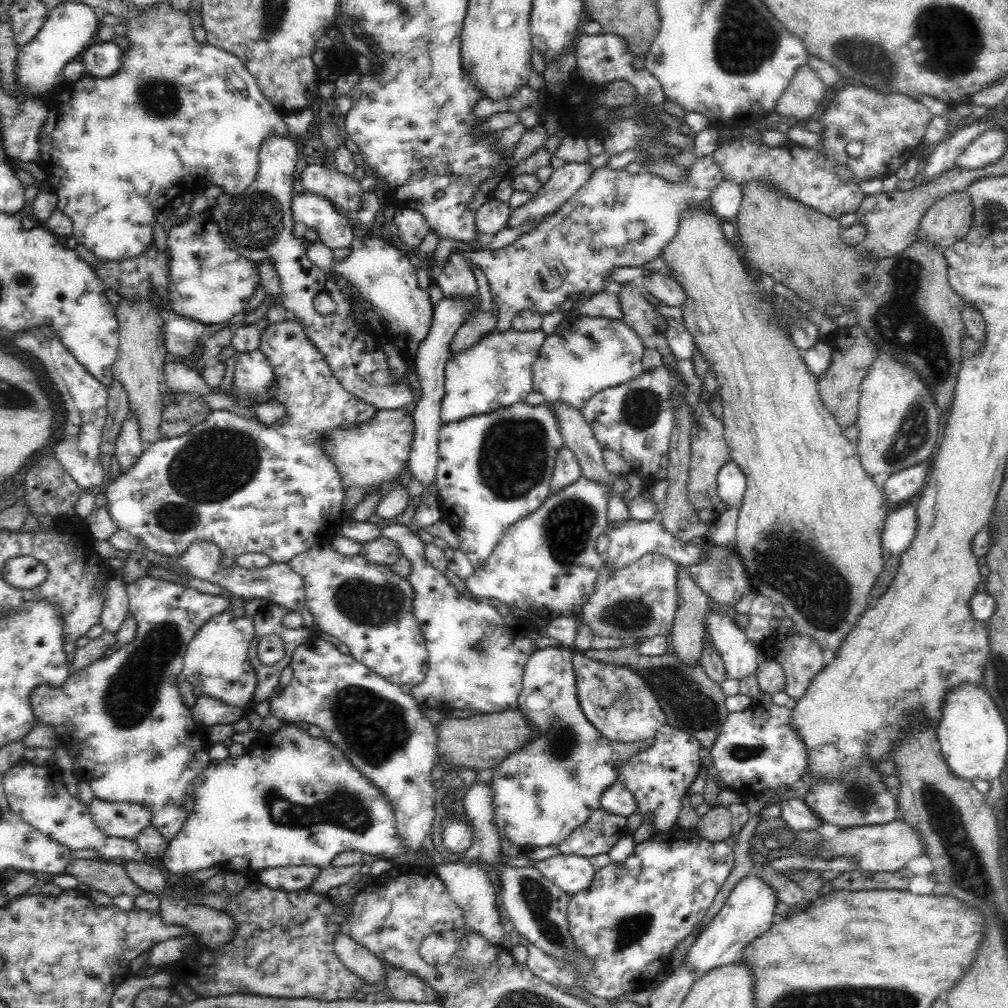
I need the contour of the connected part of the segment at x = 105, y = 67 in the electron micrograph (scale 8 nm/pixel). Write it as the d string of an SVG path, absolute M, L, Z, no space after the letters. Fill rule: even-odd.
M99 40L84 49L82 62L91 79L114 76L121 69L123 50L114 41Z

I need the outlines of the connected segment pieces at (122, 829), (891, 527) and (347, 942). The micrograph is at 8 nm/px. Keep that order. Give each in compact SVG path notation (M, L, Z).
M94 797L89 813L102 832L128 841L136 842L142 831L152 827L153 812L145 804L109 803Z
M916 502L903 503L889 512L881 534L881 547L900 558L914 540L917 529Z
M345 932L334 936L333 950L341 963L357 974L362 982L383 985L386 982L382 960Z

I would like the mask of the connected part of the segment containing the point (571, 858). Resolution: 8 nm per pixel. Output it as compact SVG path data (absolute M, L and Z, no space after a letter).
M560 854L534 863L534 867L531 868L537 868L548 880L568 894L586 890L592 884L595 875L590 859L577 855Z

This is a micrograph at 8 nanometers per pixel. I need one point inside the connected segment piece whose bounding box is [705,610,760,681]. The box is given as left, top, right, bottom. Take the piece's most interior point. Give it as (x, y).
(740, 656)

